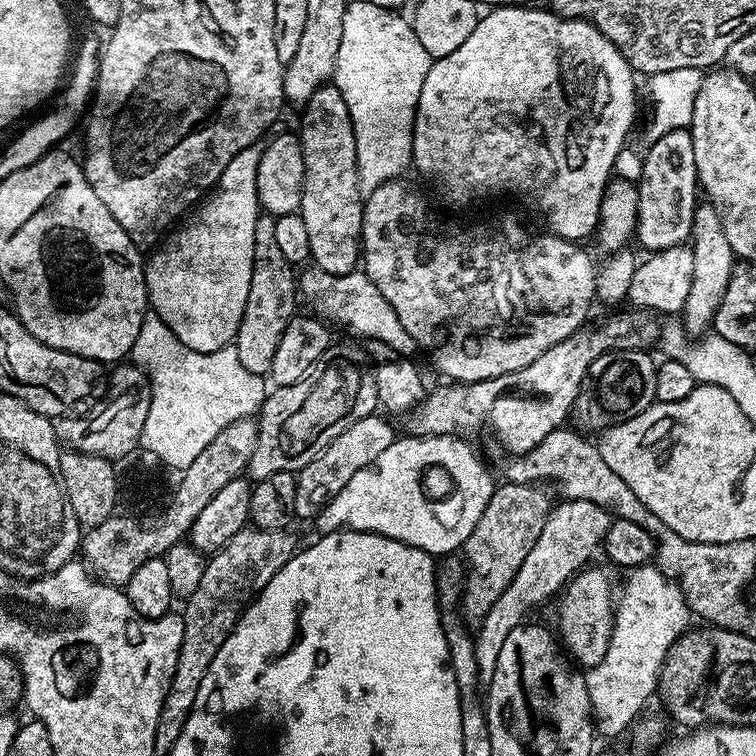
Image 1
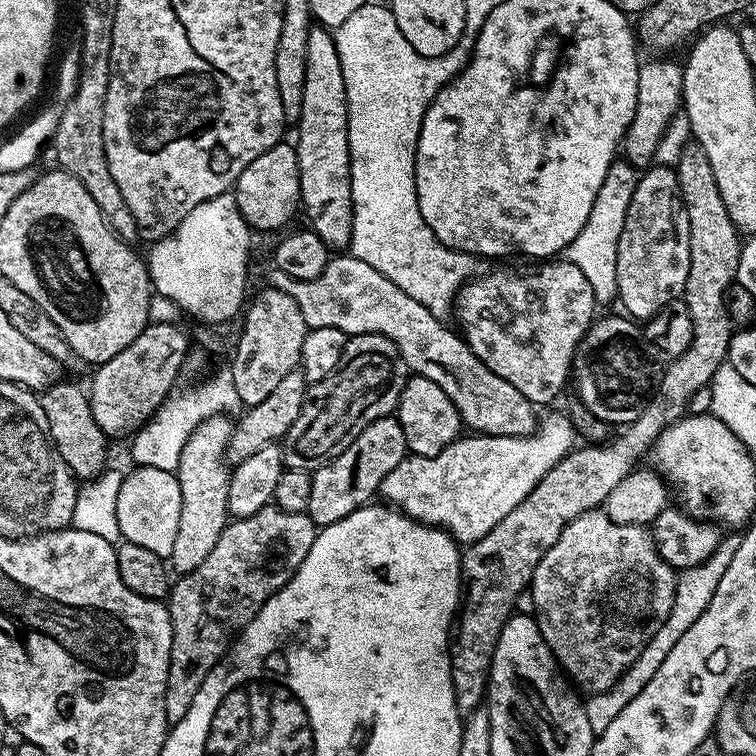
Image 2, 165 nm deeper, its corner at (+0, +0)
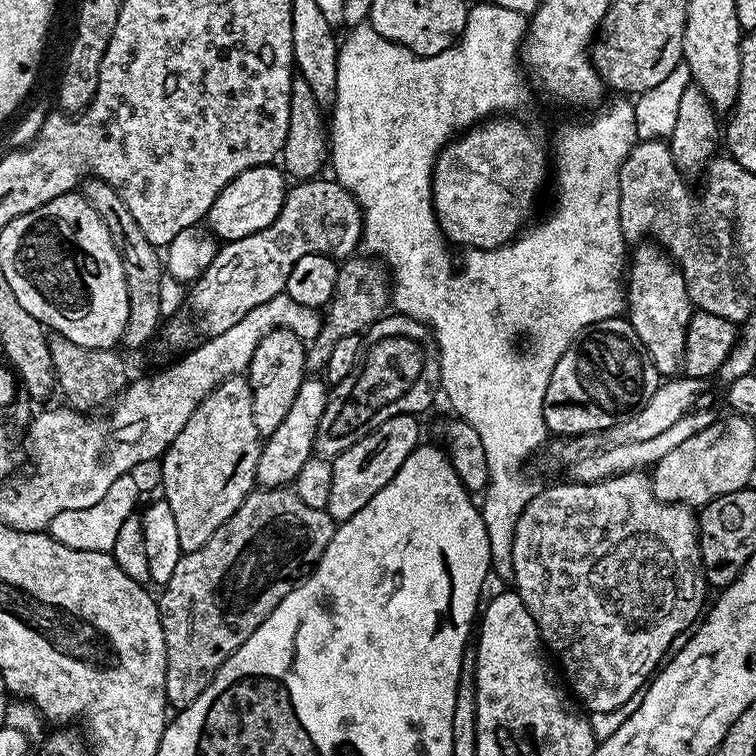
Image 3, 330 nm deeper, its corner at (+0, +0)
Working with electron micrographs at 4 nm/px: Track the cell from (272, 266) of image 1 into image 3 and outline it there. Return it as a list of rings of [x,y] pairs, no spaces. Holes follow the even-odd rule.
[[[274,328],[262,342],[258,342],[258,350],[254,350],[254,358],[250,358],[246,379],[252,388],[252,413],[254,426],[258,426],[261,437],[268,437],[278,430],[290,414],[290,406],[294,406],[294,398],[306,379],[306,344],[305,341],[286,330]]]

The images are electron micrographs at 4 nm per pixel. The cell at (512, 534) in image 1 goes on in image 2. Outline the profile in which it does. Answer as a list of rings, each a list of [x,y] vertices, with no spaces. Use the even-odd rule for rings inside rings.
[[[689,143],[675,169],[690,222],[690,274],[686,278],[682,298],[694,322],[694,338],[686,354],[682,354],[676,360],[667,361],[660,374],[660,384],[656,387],[646,410],[635,422],[627,425],[621,431],[624,433],[616,437],[608,448],[603,448],[605,446],[603,443],[592,442],[584,446],[588,448],[580,446],[569,452],[562,458],[562,462],[558,462],[558,466],[554,466],[554,470],[546,474],[546,478],[542,478],[542,482],[538,482],[538,486],[534,486],[534,490],[530,490],[530,494],[526,494],[526,498],[522,498],[522,502],[518,502],[518,506],[514,506],[514,510],[510,510],[510,514],[506,514],[506,518],[502,518],[502,522],[498,522],[498,526],[494,526],[494,530],[490,530],[490,534],[486,534],[486,538],[463,549],[460,557],[462,607],[458,612],[458,627],[451,637],[448,650],[452,689],[456,709],[461,717],[467,718],[475,708],[485,703],[488,694],[488,675],[492,669],[494,646],[498,646],[498,634],[502,634],[502,626],[506,626],[508,619],[516,612],[515,598],[531,585],[534,570],[538,562],[542,562],[546,550],[550,550],[550,546],[558,542],[562,530],[566,530],[566,526],[574,522],[574,518],[587,512],[595,512],[601,506],[607,505],[610,490],[614,490],[614,486],[618,486],[622,478],[636,471],[643,461],[640,459],[643,456],[645,459],[649,455],[662,430],[666,430],[688,412],[688,400],[694,398],[698,390],[709,387],[716,371],[727,361],[728,343],[732,341],[734,331],[734,323],[729,312],[730,289],[736,279],[742,236],[726,210],[726,202],[722,202],[722,194],[718,194],[718,182],[714,182],[714,170],[710,170],[710,158],[706,158],[706,150],[702,150],[698,143]]]

